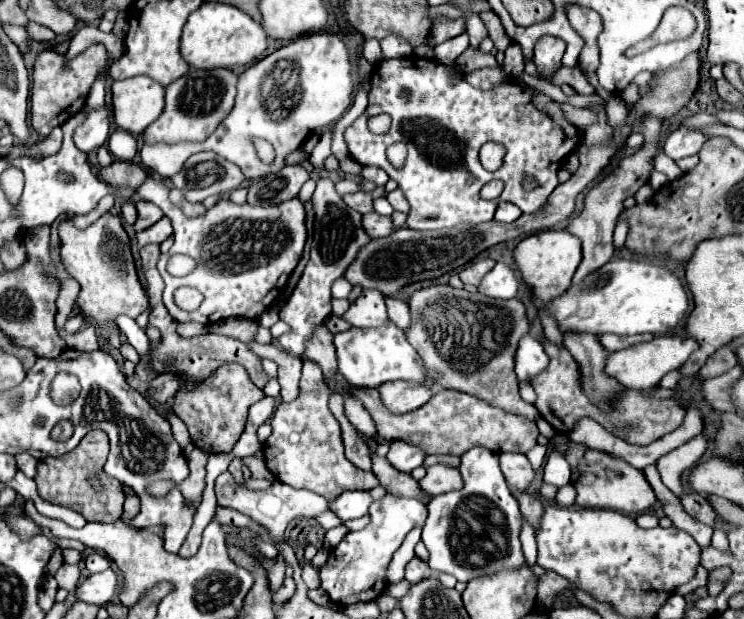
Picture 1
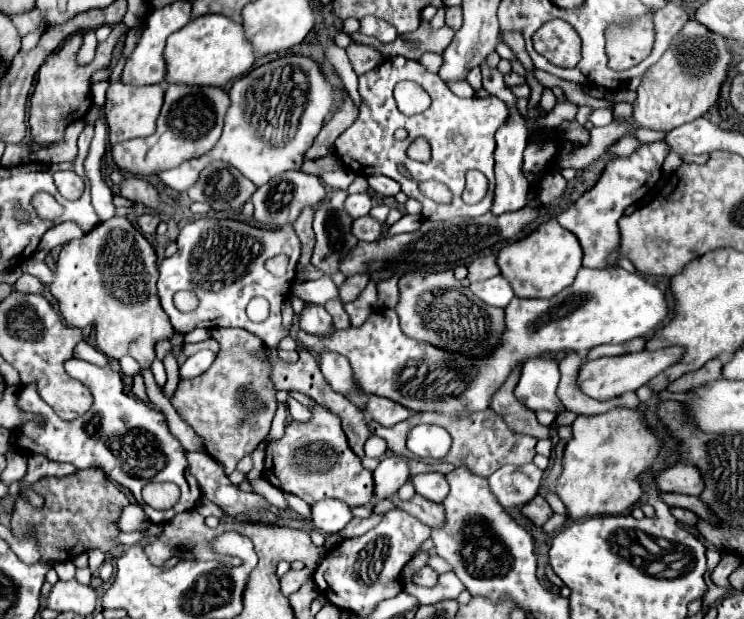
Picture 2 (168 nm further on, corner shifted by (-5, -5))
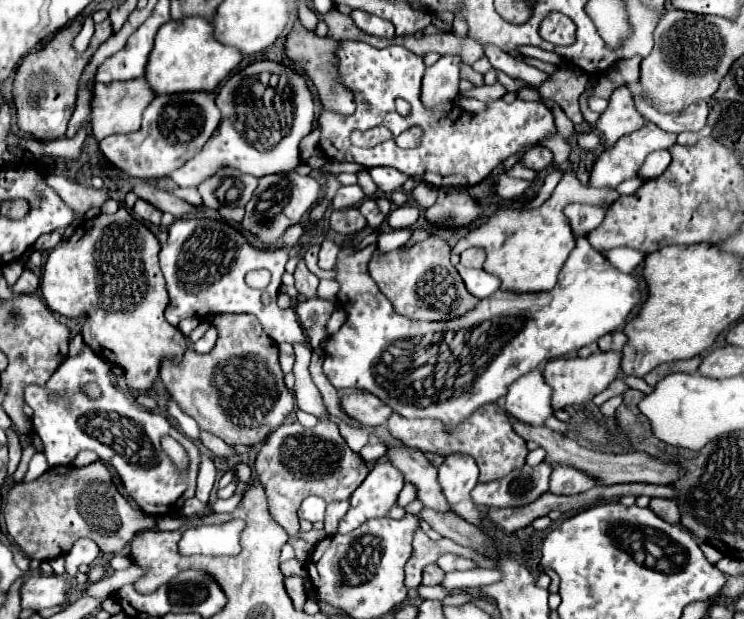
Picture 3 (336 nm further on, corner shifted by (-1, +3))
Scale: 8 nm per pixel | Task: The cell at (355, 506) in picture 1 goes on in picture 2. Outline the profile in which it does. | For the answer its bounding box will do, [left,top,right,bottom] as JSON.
[312,499,352,533]

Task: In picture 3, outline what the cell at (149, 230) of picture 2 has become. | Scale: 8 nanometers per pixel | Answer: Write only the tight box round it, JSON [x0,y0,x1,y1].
[132,199,162,225]

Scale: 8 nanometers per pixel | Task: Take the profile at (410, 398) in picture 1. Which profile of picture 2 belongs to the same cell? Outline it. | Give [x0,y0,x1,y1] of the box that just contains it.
[364,395,414,427]

